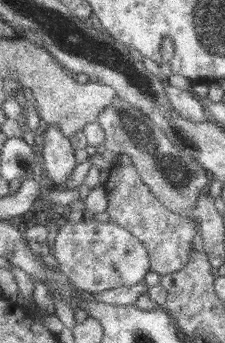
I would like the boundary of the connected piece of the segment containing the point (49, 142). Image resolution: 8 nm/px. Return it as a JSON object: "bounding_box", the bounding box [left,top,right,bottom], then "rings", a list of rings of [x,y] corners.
{"bounding_box":[39,124,76,189],"rings":[[[48,124],[44,132],[43,150],[39,152],[44,157],[43,171],[50,176],[52,189],[67,189],[70,174],[75,168],[76,158],[74,148],[58,126]]]}

